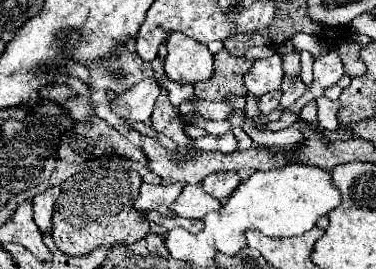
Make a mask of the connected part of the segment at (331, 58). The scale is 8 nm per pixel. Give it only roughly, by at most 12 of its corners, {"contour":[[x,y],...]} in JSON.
{"contour":[[329,48],[313,66],[313,82],[289,112],[299,110],[323,96],[343,76],[339,52]]}

